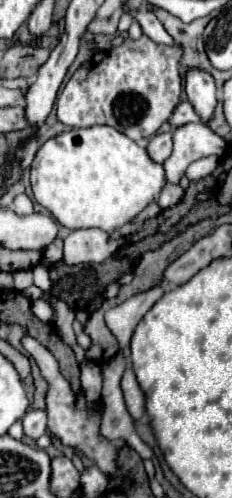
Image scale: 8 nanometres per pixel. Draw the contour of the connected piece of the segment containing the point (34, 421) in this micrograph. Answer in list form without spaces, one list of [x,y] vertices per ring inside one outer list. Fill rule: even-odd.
[[[28,410],[22,418],[24,434],[32,440],[38,440],[42,434],[46,434],[46,412],[44,410]]]

